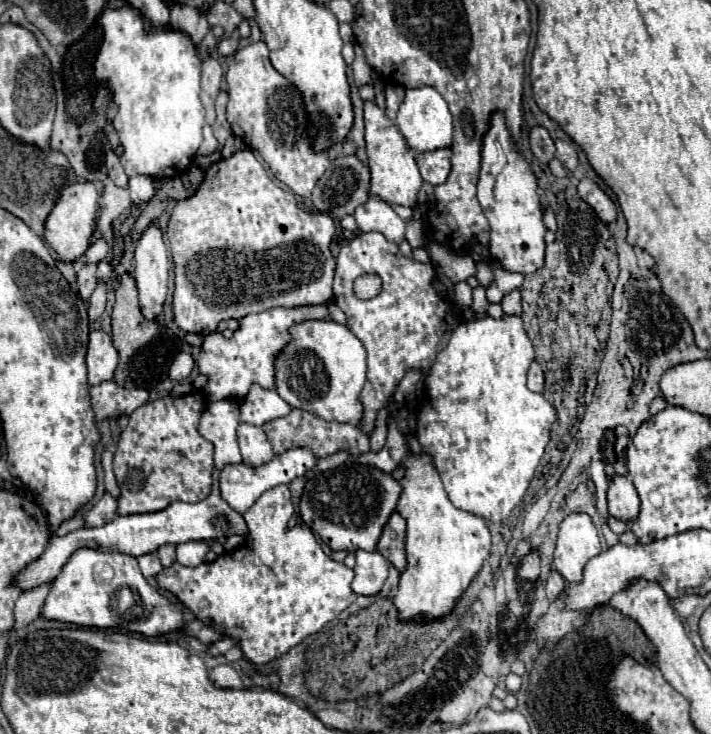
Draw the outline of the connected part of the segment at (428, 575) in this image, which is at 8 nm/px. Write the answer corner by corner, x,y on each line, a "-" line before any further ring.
409,451
399,465
405,467
397,511
407,521
407,567
401,573
395,605
401,619
439,619
455,609
457,599
479,573
489,555
491,535
485,519
461,511
449,501
429,453

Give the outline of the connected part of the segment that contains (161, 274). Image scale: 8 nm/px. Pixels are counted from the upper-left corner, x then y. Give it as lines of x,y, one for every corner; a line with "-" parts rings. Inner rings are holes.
153,221
143,231
135,247
133,261
135,261
133,277
137,281
143,315
147,319
159,319
167,295
169,257
167,257
167,245
163,241
163,231
157,221

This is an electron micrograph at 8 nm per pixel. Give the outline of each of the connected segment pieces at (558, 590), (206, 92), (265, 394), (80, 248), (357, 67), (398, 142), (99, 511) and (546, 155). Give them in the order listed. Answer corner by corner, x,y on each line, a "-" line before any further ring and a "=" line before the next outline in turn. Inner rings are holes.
551,571
549,579
547,579
547,585
545,585
545,591
547,591
547,599
553,601
557,599
565,589
565,579
557,573
557,571
=
207,57
203,59
203,77
201,77
201,101
207,111
207,123
215,123
215,97
221,89
221,79
223,71
217,59
=
253,383
243,401
239,421
249,425
265,425
271,419
285,417
289,411
291,407
277,395
275,389
263,389
261,385
=
85,181
67,185
53,207
47,223
45,223
45,241
55,253
59,261
77,261
97,239
97,211
99,199
103,195
103,181
=
355,43
355,61
353,61
351,69
353,69
353,79
355,79
355,85
357,87
363,87
363,85
373,83
371,81
371,67
367,65
365,55
363,55
363,51
361,51
361,47
357,43
=
365,103
365,141
367,141
367,165
371,171
371,193
385,199
389,205
413,207
417,203
417,193
421,189
421,175
415,163
413,151
407,147
405,137
397,125
385,117
385,113
375,103
=
105,493
105,495
93,505
93,509
87,513
85,525
87,525
87,527
99,527
99,525
105,525
105,523
113,521
115,517
117,517
117,499
111,497
109,493
=
539,125
531,127
529,145
531,145
533,155
541,163
549,163
555,157
555,145
553,145
553,139
545,127
539,127

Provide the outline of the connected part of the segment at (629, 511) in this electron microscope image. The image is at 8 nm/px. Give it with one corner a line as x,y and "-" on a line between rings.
615,475
607,489
607,503
609,503
609,515
633,521
639,513
639,497
629,477

